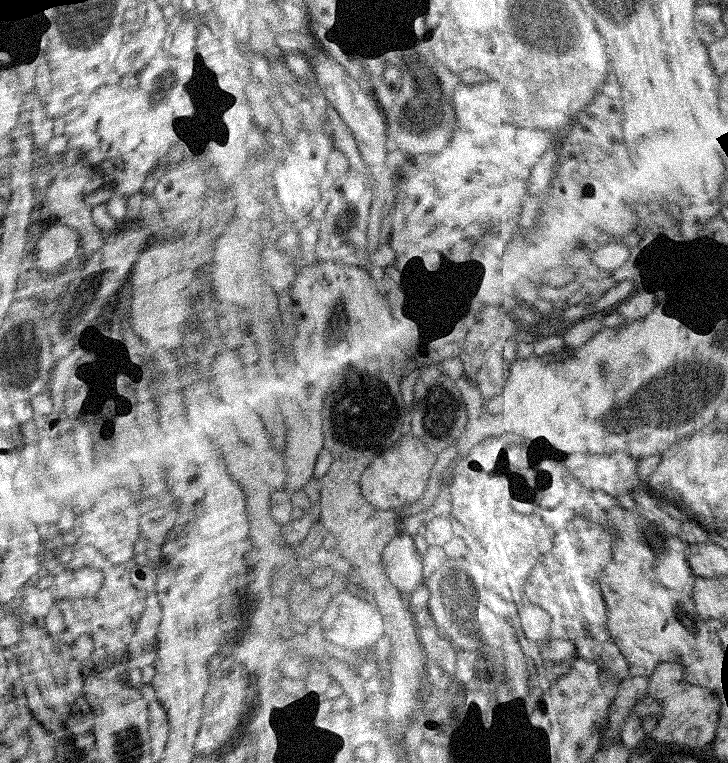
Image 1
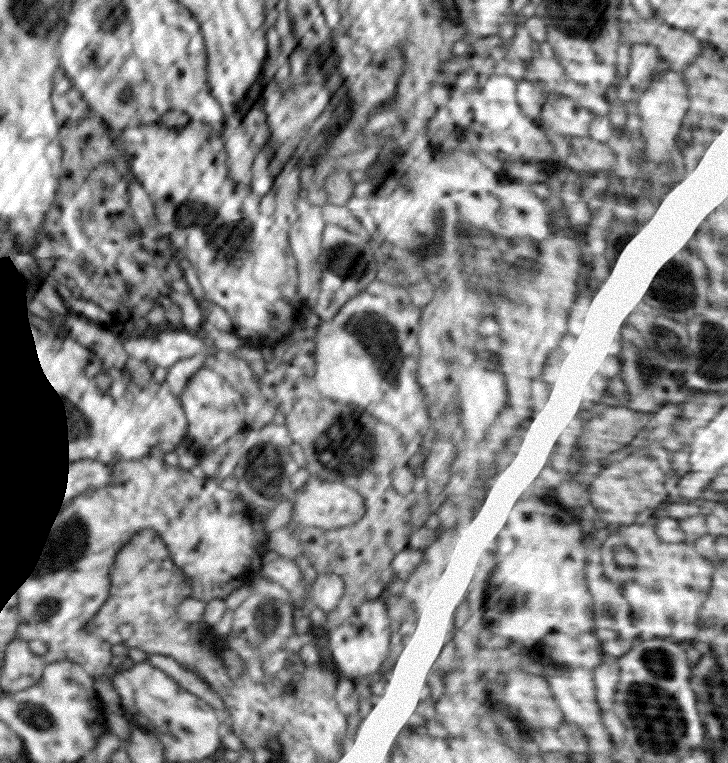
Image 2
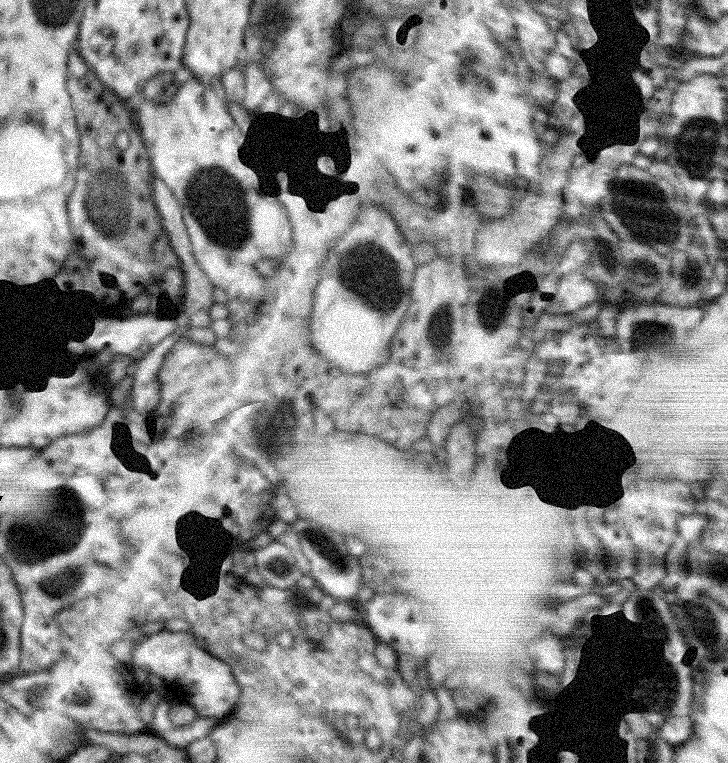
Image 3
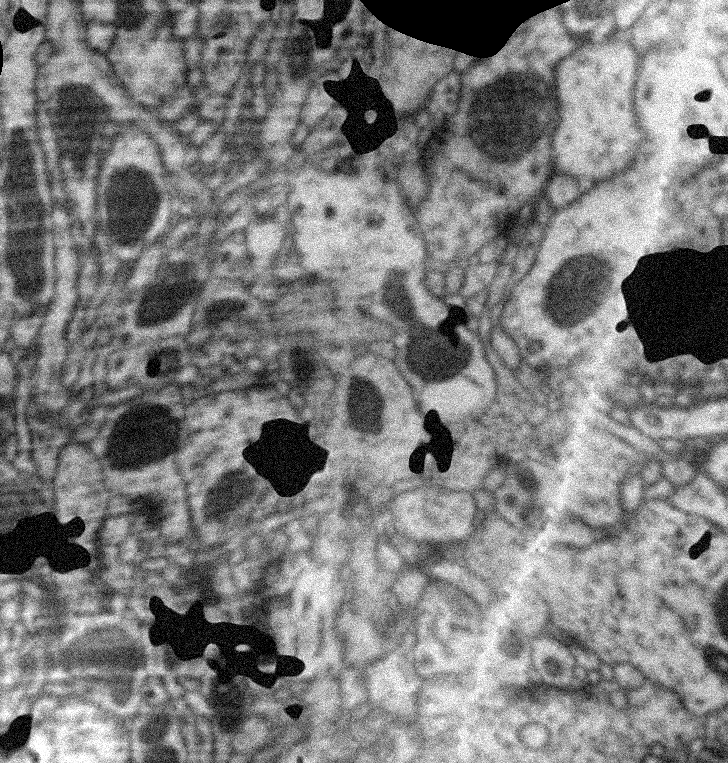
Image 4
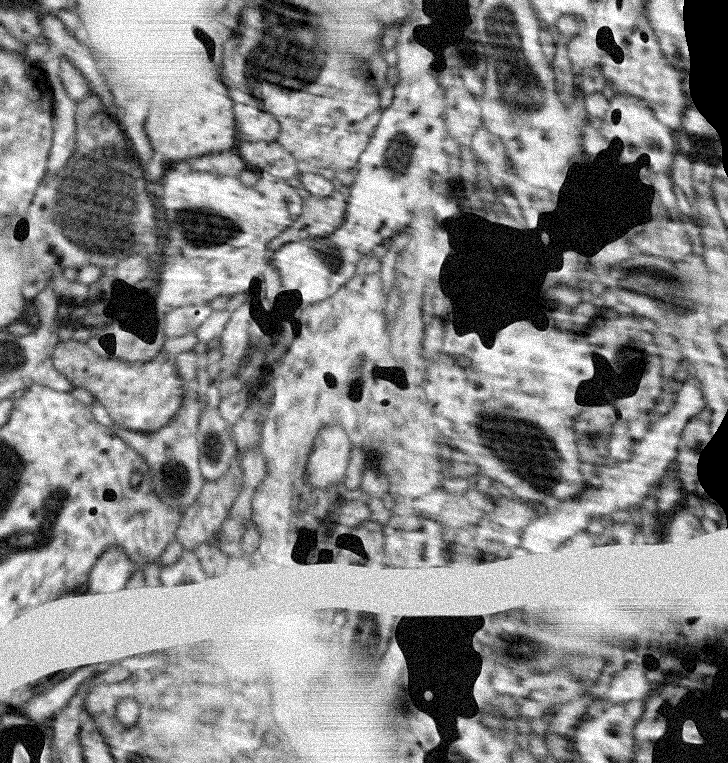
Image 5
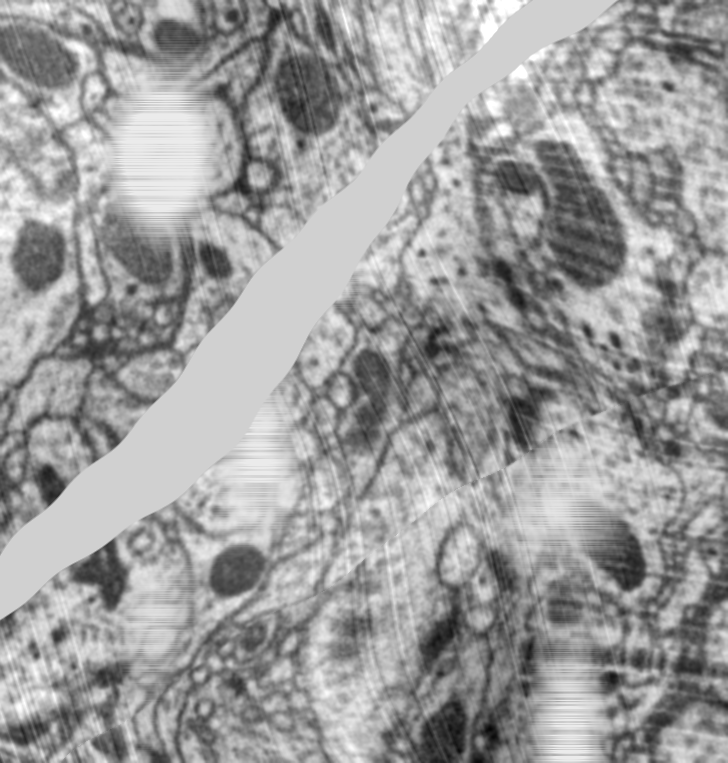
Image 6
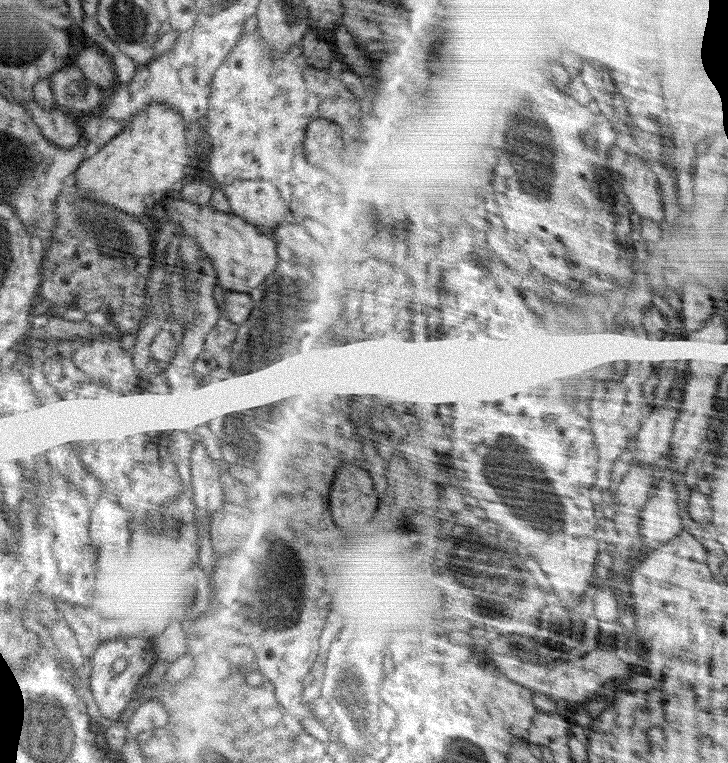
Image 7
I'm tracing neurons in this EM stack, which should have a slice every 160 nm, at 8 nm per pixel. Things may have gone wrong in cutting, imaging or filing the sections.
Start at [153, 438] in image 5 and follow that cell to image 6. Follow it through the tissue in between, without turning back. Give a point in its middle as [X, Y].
[230, 571]

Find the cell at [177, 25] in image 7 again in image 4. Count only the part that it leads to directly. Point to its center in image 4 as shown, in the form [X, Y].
[589, 0]

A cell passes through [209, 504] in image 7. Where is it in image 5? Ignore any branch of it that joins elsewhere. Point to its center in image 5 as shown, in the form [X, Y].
[235, 340]

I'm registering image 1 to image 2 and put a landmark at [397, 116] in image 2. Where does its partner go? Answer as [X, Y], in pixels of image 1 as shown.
[253, 81]

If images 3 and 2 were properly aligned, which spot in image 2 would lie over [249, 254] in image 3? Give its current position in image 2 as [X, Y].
[253, 292]

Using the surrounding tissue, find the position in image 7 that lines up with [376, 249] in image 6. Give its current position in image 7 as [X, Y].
[313, 167]

